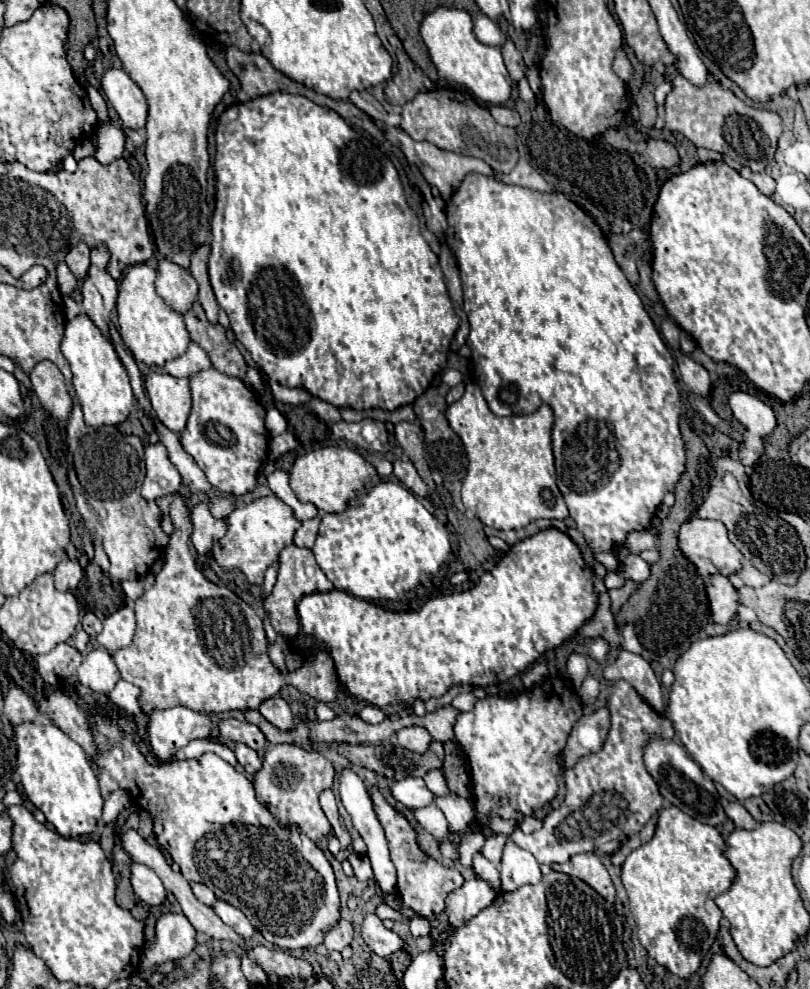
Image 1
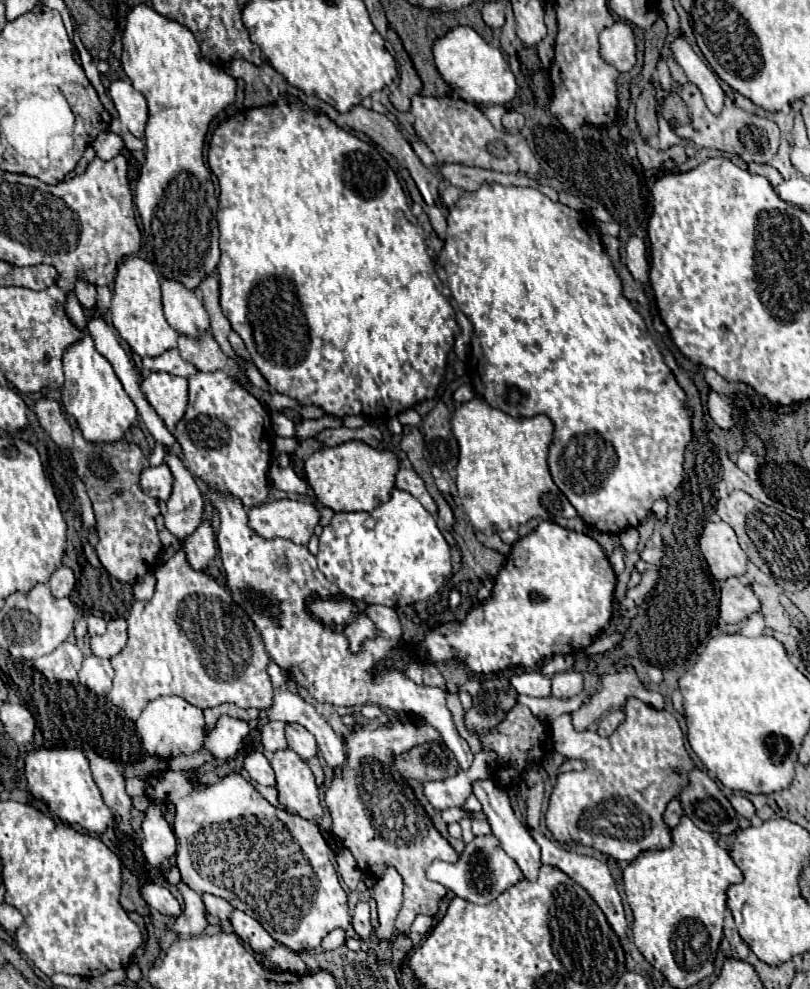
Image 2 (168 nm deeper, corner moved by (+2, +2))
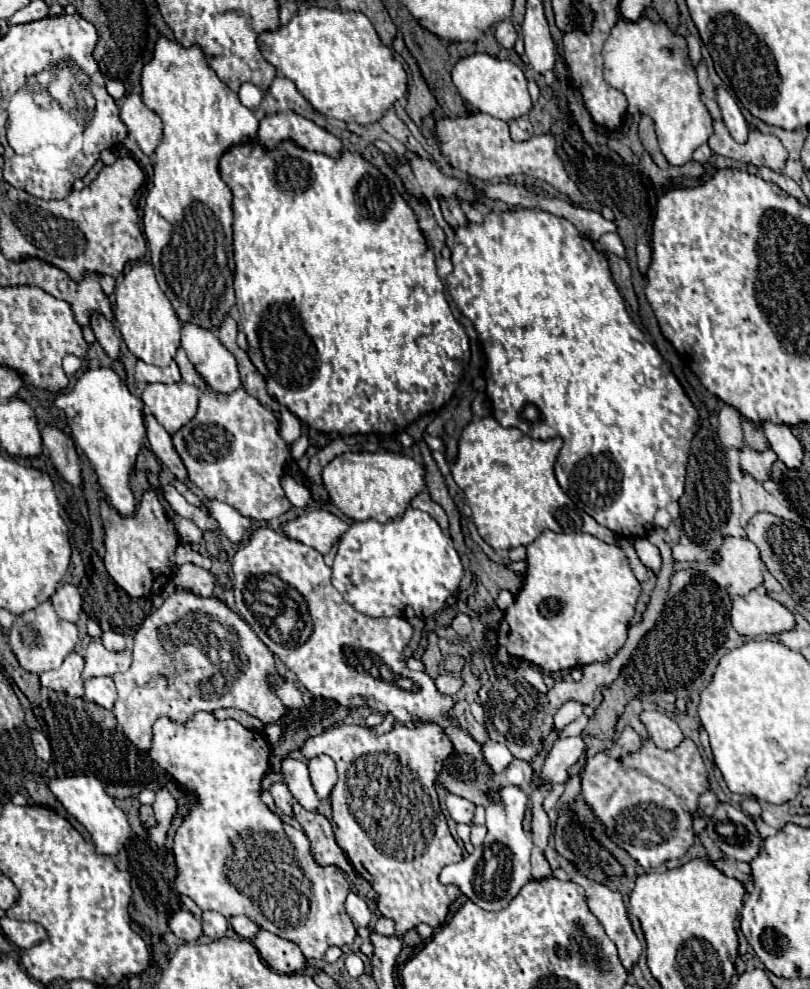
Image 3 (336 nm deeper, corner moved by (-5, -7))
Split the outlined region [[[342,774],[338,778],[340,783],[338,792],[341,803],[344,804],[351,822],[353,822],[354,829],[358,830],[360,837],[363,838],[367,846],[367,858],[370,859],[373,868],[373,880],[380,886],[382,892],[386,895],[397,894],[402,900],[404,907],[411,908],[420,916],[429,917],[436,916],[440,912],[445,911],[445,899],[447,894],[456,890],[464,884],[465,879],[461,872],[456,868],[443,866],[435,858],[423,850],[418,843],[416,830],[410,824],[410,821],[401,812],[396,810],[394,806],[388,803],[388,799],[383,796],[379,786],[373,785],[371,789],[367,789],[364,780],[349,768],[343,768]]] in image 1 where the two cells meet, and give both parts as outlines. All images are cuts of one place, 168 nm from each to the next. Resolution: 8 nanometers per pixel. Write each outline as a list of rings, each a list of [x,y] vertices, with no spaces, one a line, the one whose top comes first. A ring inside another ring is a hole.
[[[343,768],[341,773],[338,778],[338,782],[340,783],[338,792],[341,803],[344,804],[344,808],[346,808],[351,817],[354,829],[358,830],[357,832],[359,832],[360,837],[363,838],[367,846],[367,858],[370,859],[373,868],[373,880],[380,886],[384,894],[396,894],[397,871],[391,860],[387,837],[385,837],[382,824],[378,821],[372,799],[370,799],[369,789],[367,789],[364,780],[354,770]]]
[[[373,785],[369,789],[369,793],[378,821],[382,824],[385,837],[387,837],[391,860],[397,871],[396,894],[399,895],[404,907],[411,908],[416,914],[425,916],[426,919],[445,911],[447,894],[456,890],[465,882],[461,872],[456,868],[443,866],[421,848],[416,830],[414,830],[410,821],[388,803],[388,799],[383,796],[379,786]]]

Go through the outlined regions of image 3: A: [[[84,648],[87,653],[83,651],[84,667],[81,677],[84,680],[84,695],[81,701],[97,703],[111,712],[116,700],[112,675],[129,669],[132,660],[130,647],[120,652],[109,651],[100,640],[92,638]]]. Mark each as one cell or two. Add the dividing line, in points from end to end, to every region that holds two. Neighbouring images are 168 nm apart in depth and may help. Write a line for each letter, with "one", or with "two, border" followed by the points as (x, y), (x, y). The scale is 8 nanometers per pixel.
A: two, border (111, 677), (105, 675), (92, 676), (84, 680)

